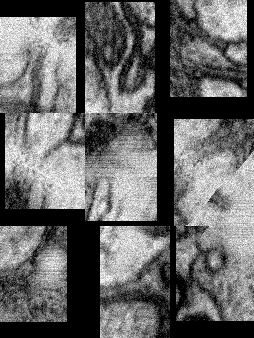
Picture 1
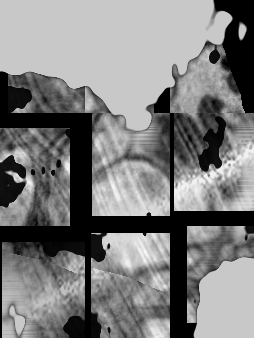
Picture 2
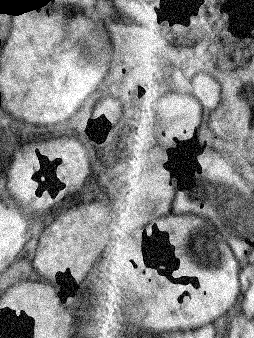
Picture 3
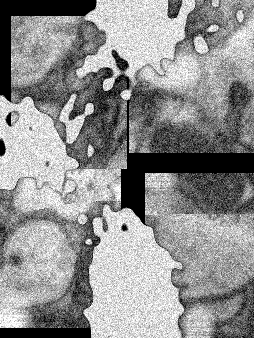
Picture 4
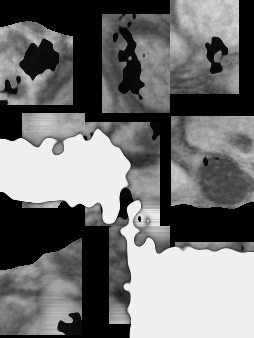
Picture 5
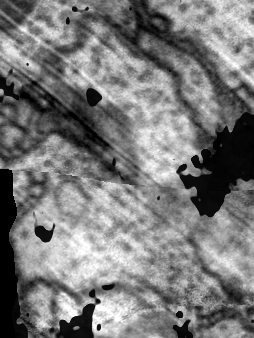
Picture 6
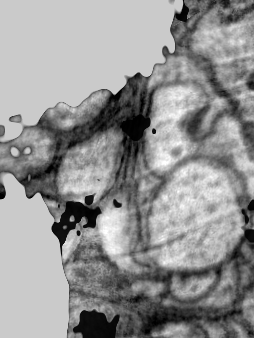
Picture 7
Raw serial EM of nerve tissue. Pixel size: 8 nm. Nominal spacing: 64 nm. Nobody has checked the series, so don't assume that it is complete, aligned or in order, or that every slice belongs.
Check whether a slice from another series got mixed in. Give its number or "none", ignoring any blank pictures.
6

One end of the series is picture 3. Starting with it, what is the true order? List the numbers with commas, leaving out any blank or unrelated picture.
3, 4, 2, 1, 5, 7

